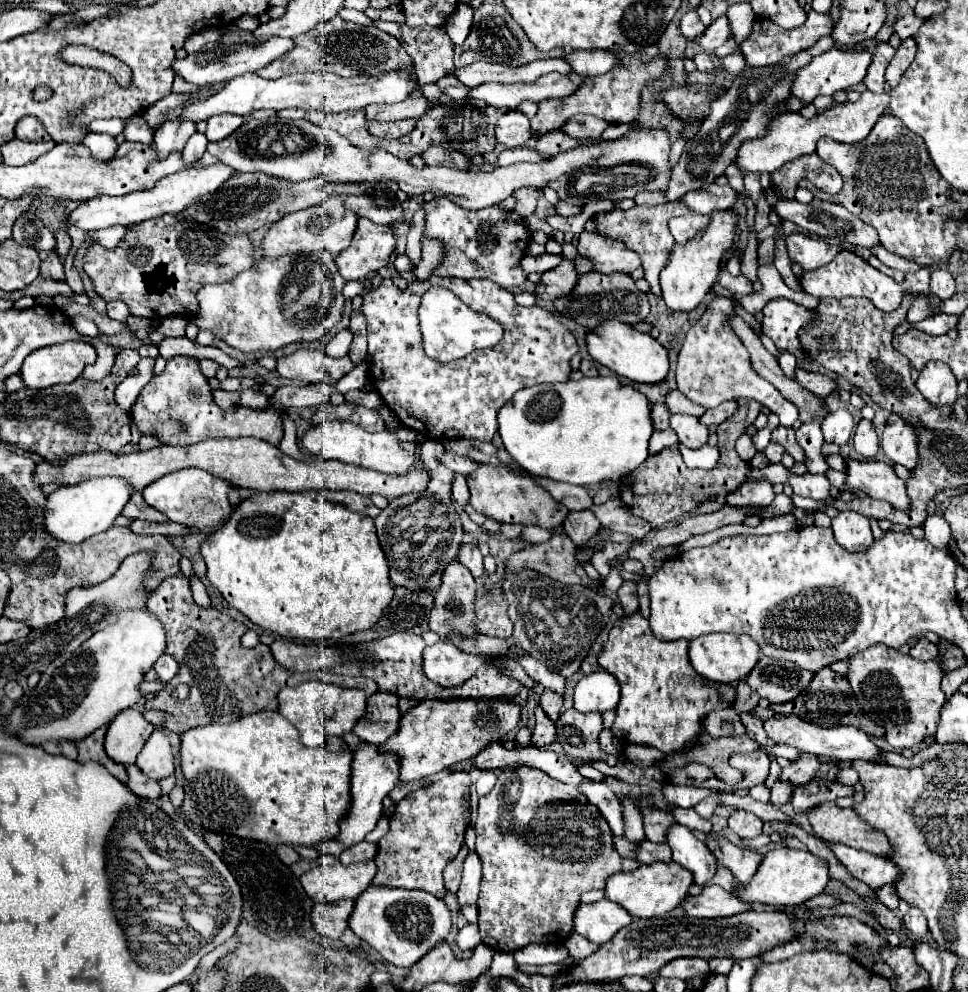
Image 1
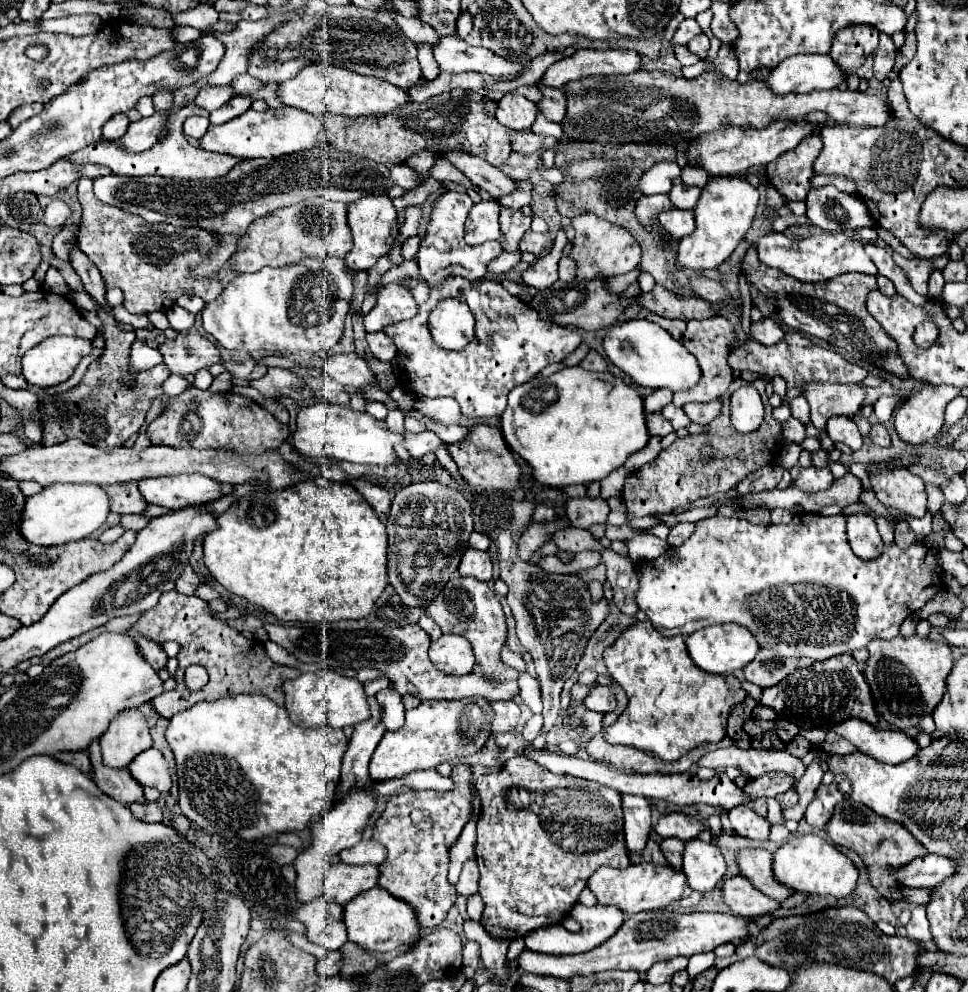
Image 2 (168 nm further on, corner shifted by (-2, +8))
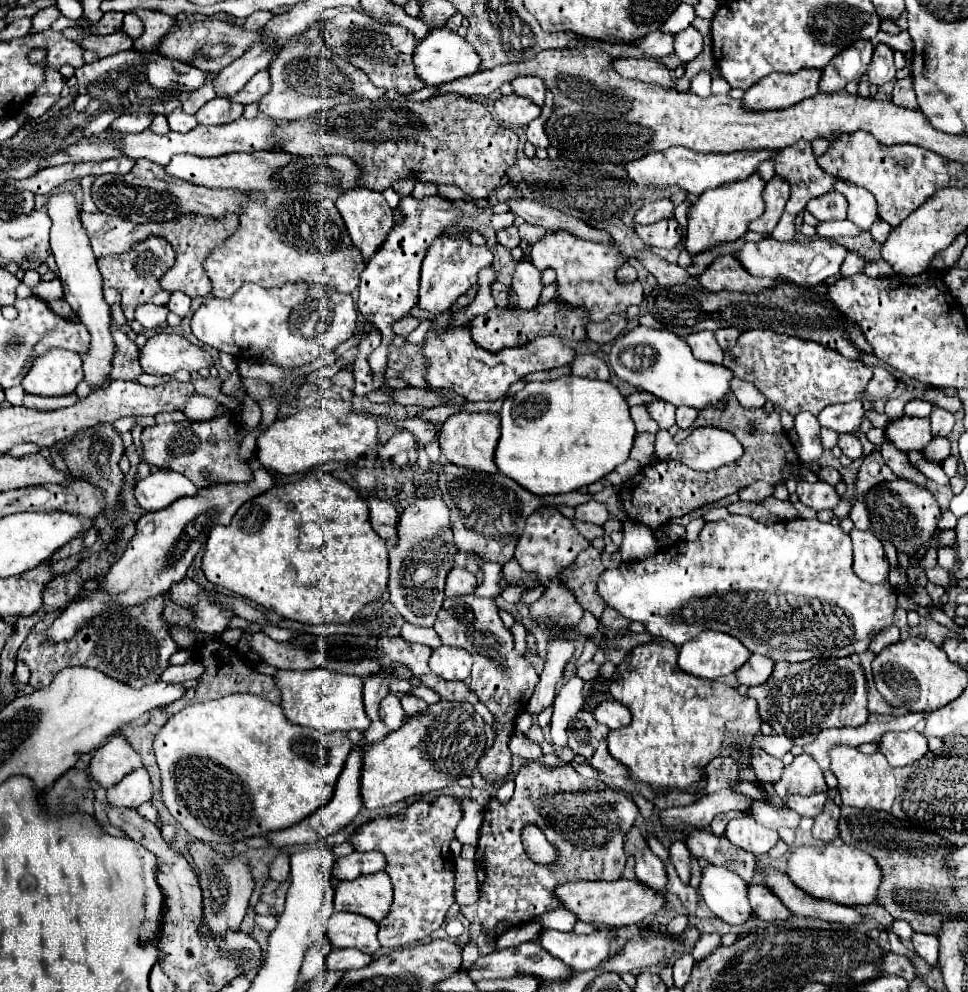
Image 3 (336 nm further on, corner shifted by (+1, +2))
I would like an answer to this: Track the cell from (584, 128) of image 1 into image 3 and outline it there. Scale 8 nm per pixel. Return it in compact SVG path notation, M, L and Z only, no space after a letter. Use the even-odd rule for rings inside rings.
M521 76L521 78L515 78L511 84L513 84L513 90L515 90L517 96L529 98L529 100L533 100L533 104L543 108L543 104L545 104L545 84L543 84L541 78Z

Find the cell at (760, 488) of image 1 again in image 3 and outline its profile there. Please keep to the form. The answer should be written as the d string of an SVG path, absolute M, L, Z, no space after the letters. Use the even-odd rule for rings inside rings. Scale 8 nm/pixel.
M755 482L739 490L739 498L745 502L761 502L763 498L769 498L769 496L773 496L773 486L767 482Z

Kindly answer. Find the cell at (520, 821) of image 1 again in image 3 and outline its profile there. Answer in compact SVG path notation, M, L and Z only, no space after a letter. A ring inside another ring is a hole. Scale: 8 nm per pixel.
M525 762L515 774L515 794L509 802L499 802L495 796L485 800L485 814L479 832L479 844L475 854L477 878L479 878L479 922L487 932L489 942L497 940L497 926L501 922L509 922L507 928L521 926L537 916L551 912L561 906L555 896L555 888L575 880L615 880L621 878L625 868L625 852L623 840L631 830L637 818L637 806L631 798L619 796L613 790L605 788L595 780L585 780L577 776L577 772L569 764L561 764L555 768L545 766L543 762ZM527 824L539 824L545 838L555 846L557 858L551 864L535 864L523 846L521 832Z

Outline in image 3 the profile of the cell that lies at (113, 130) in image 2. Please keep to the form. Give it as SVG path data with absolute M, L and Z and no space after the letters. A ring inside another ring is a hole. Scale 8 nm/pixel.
M127 114L127 116L121 116L119 120L115 120L115 124L111 124L111 128L113 128L115 132L119 132L119 134L121 134L121 132L123 132L123 134L143 132L143 130L149 128L151 118L153 118L153 116L131 116L131 114Z

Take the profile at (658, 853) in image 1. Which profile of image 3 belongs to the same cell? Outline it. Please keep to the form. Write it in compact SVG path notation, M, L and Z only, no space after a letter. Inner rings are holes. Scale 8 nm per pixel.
M673 842L669 846L669 860L685 884L689 882L689 856L691 856L691 852L687 850L687 846L683 842Z

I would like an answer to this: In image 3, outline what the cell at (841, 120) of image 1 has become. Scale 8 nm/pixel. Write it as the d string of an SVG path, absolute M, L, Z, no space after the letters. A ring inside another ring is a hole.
M675 146L667 148L663 152L655 152L651 156L643 156L643 160L627 162L627 174L633 182L637 182L641 188L643 186L673 186L677 184L679 188L687 190L693 196L703 194L709 188L723 186L727 182L737 182L737 180L747 180L761 162L769 160L773 156L771 150L751 150L751 152L731 152L731 154L703 154L703 152L693 152L691 148Z

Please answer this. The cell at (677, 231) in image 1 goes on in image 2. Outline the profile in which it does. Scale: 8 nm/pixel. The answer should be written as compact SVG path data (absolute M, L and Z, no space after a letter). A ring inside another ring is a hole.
M666 210L658 216L660 226L672 236L672 238L684 238L694 232L694 216L688 210Z

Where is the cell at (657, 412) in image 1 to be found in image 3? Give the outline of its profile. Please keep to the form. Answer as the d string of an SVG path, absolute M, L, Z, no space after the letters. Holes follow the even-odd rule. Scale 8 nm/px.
M651 432L637 434L633 450L631 450L631 458L641 464L649 464L653 460L653 452L655 452L655 434Z

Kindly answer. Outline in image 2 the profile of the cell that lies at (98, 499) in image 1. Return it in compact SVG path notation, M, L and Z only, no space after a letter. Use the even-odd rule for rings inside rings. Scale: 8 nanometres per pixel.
M52 484L40 494L26 498L20 530L26 542L36 546L54 546L88 538L108 516L108 496L96 484Z

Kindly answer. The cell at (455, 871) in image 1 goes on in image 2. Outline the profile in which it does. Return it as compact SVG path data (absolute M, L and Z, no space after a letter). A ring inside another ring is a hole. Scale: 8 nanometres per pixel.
M474 858L464 862L460 880L456 884L456 892L462 896L472 896L478 892L478 864Z

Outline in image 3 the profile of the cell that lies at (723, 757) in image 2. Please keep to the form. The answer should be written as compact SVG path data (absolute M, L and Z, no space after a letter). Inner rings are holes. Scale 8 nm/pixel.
M799 754L789 766L785 766L781 778L773 784L773 788L779 796L787 796L787 794L809 796L827 790L821 768L807 754Z

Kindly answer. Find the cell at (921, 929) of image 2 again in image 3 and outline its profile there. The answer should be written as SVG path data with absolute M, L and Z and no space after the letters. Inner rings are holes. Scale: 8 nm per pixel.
M915 932L911 940L913 940L913 946L915 946L915 952L917 952L921 958L925 958L931 966L937 964L937 954L939 954L939 942L937 942L937 936Z

